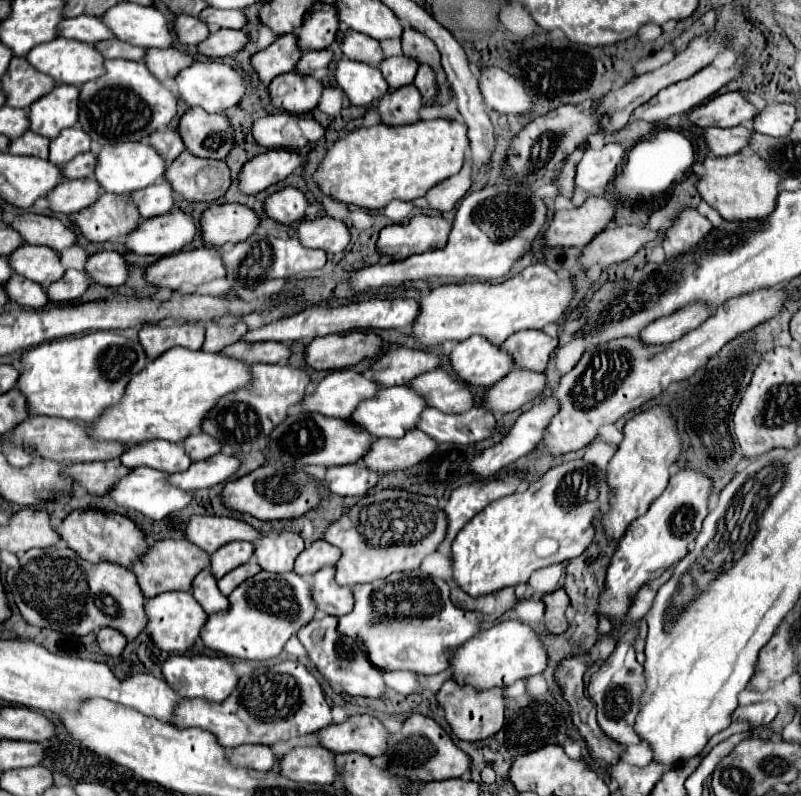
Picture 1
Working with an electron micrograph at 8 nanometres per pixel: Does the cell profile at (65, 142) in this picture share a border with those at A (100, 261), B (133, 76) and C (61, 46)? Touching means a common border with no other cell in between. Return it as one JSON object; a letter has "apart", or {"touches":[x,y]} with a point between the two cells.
{"A":"apart","B":{"touches":[85,132]},"C":"apart"}

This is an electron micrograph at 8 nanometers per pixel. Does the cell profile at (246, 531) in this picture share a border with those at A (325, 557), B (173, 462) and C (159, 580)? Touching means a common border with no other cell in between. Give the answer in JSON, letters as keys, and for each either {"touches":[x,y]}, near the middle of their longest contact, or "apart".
{"A":"apart","B":"apart","C":{"touches":[197,546]}}

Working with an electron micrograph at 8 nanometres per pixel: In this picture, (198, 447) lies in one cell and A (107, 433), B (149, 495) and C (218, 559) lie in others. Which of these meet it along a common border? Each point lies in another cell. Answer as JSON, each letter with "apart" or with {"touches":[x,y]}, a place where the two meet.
{"A":{"touches":[190,435]},"B":"apart","C":"apart"}

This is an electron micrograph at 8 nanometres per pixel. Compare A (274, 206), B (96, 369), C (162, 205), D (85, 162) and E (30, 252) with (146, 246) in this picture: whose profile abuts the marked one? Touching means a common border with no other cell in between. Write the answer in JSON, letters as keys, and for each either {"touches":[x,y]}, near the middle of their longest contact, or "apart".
{"A":"apart","B":"apart","C":{"touches":[157,215]},"D":"apart","E":"apart"}

